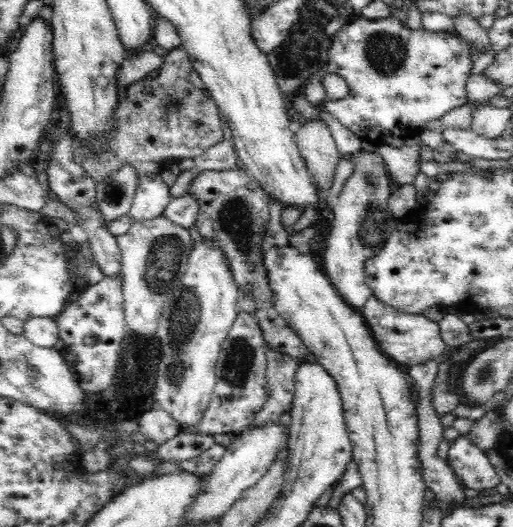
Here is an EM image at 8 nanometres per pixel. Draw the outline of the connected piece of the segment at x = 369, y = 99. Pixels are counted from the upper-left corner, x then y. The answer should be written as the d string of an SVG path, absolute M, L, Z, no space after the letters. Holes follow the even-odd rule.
M361 16L353 18L343 28L335 32L329 46L327 65L323 69L309 72L309 80L305 87L305 99L313 107L323 106L337 118L343 127L350 130L362 141L374 144L384 144L386 137L397 137L404 140L419 135L422 127L427 123L441 118L443 114L460 108L468 102L466 83L472 75L473 56L483 53L481 43L473 43L460 35L457 31L430 31L425 28L413 30L403 25L397 16L369 20ZM326 74L336 74L345 79L349 86L349 95L343 100L327 100L327 92L323 86Z

